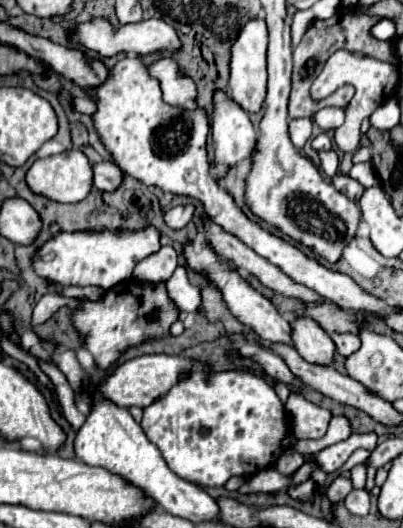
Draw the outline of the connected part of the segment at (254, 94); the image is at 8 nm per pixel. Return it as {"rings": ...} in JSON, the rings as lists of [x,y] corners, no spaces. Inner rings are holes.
{"rings":[[[264,18],[250,20],[244,30],[240,32],[236,44],[232,46],[232,60],[230,60],[230,96],[234,102],[246,112],[258,112],[266,98],[266,46],[268,46],[268,30]]]}

